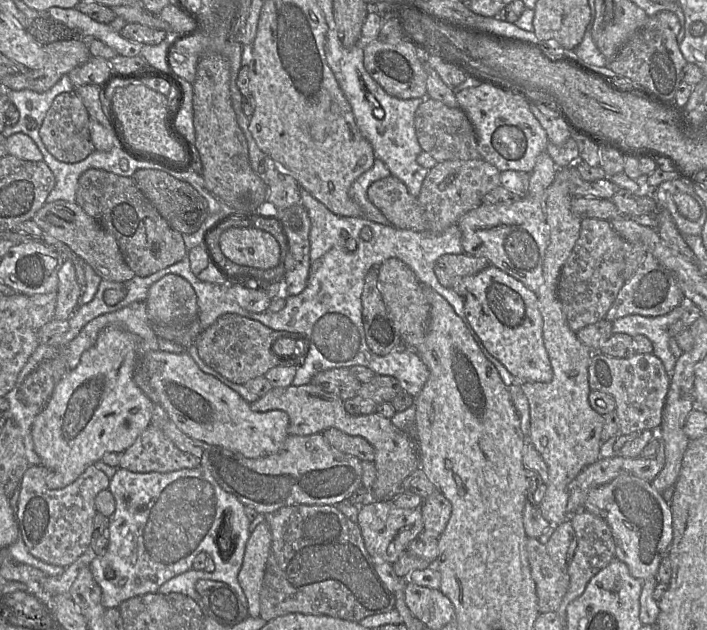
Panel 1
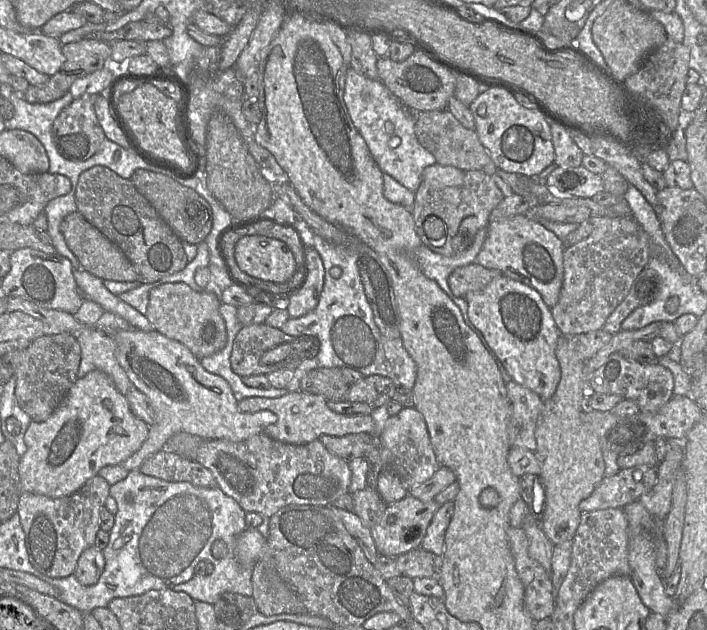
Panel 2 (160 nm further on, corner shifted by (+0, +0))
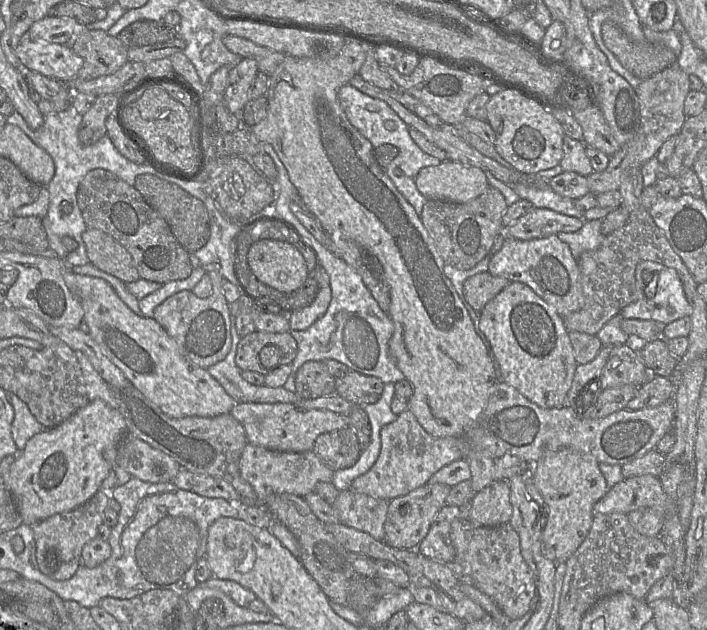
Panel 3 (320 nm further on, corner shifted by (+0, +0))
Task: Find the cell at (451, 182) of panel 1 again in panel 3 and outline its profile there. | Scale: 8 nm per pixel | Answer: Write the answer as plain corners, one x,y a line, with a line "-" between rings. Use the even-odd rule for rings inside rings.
489,186
480,196
466,203
428,199
420,220
444,263
458,270
470,270
488,255
496,236
504,229
502,216
507,207
502,193

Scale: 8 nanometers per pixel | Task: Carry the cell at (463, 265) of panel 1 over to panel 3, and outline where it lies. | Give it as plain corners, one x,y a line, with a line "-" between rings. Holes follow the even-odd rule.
488,271
467,278
463,294
467,303
480,313
485,305
497,296
510,282
503,277
491,275

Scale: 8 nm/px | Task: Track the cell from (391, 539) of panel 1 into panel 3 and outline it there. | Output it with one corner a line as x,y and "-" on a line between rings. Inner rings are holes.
428,482
404,496
390,500
384,522
384,541
396,549
416,549
427,535
438,512
446,505
450,489
444,484

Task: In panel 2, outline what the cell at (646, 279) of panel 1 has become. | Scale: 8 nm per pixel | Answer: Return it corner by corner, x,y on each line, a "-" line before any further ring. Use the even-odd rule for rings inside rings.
645,267
634,281
629,293
606,319
603,330
615,335
621,331
622,322
638,307
651,303
659,292
657,273

